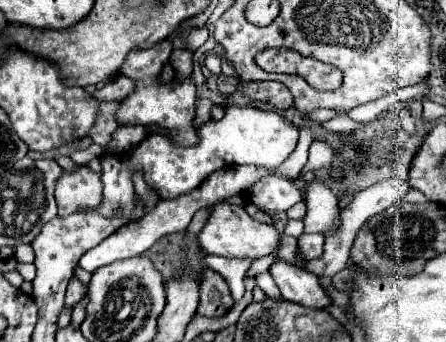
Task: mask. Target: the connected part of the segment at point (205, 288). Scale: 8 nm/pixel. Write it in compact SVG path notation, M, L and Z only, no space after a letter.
M204 269L200 281L200 305L196 313L204 317L222 317L232 305L234 301L226 279L212 269Z

